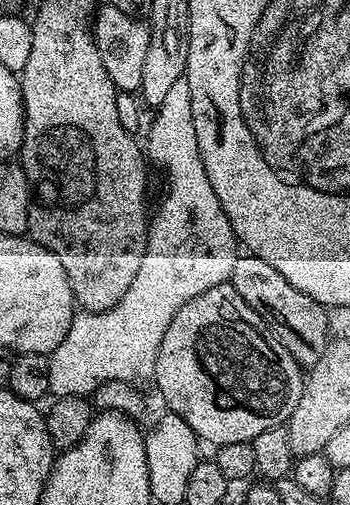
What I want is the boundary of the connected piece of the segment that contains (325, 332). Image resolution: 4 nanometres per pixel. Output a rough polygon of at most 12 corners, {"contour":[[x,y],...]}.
{"contour":[[240,255],[229,284],[299,365],[331,340],[327,306]]}

